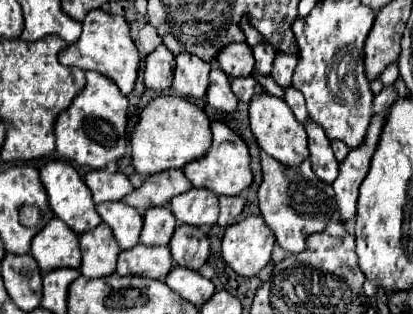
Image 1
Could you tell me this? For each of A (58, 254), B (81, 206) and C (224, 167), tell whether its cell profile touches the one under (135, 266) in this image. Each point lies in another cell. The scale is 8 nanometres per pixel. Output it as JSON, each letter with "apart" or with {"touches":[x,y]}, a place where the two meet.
{"A":"apart","B":"apart","C":"apart"}

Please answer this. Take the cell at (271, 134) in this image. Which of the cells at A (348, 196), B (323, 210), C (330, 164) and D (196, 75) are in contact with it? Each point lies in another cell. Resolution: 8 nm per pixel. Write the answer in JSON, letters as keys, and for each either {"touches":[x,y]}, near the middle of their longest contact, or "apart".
{"A":"apart","B":{"touches":[281,161]},"C":{"touches":[307,141]},"D":"apart"}

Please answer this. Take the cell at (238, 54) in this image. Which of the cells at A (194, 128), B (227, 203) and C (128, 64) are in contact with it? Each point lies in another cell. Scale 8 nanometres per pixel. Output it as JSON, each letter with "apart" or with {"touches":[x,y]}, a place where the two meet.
{"A":"apart","B":"apart","C":"apart"}

